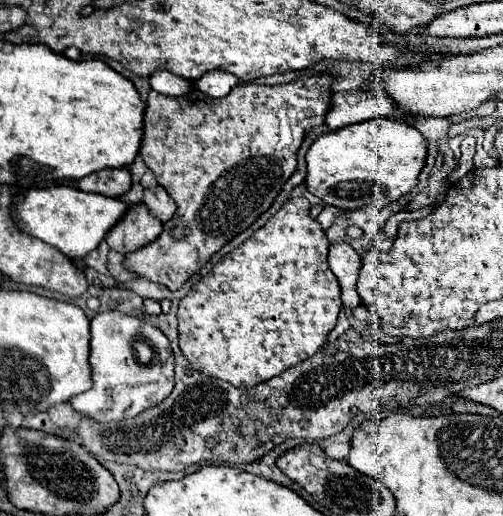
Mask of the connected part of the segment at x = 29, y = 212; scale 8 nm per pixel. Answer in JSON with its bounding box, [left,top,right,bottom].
[17,185,129,259]

